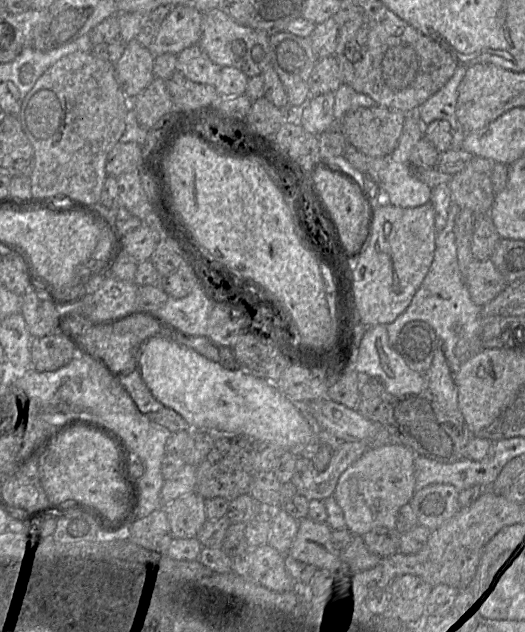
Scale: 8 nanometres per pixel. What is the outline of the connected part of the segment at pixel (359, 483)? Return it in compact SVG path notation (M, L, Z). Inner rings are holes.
M398 442L373 444L340 475L333 497L352 536L363 536L375 528L395 528L399 508L408 504L414 493L414 456Z

